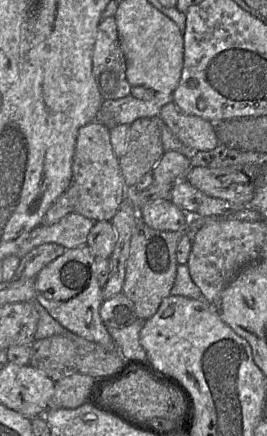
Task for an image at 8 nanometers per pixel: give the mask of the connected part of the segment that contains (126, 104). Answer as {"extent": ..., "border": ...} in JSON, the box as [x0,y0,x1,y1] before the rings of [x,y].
{"extent":[98,92,172,125],"border":[[[157,92],[151,100],[137,99],[133,95],[115,100],[103,100],[98,111],[98,117],[111,120],[115,124],[130,125],[138,118],[159,116],[161,108],[172,101],[172,94]]]}

